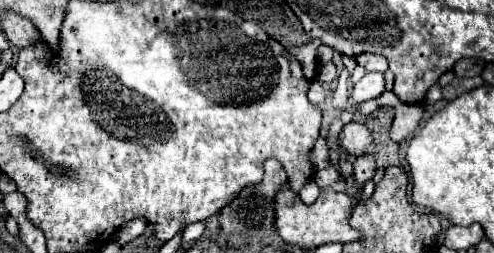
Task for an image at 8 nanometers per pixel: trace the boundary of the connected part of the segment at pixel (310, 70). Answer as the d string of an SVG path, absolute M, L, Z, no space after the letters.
M311 40L303 46L291 46L289 48L289 52L301 62L303 74L309 80L315 78L315 74L317 74L317 48L319 48L319 44L321 44L319 40Z

